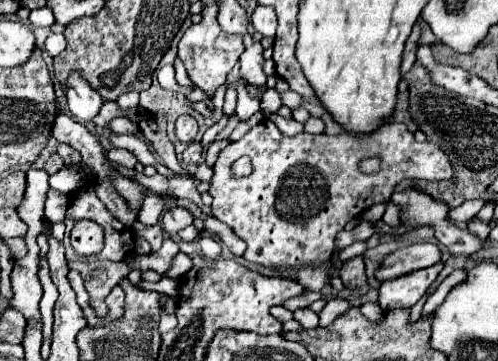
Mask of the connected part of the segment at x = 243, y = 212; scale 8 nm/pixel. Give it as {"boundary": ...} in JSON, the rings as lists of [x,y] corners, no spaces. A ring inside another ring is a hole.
{"boundary":[[[266,119],[258,123],[254,129],[250,129],[242,139],[230,143],[218,157],[214,165],[214,177],[210,183],[210,195],[214,197],[212,203],[212,215],[226,223],[240,239],[246,241],[248,249],[244,257],[250,263],[264,265],[272,271],[276,271],[284,279],[298,281],[310,291],[322,291],[324,285],[330,279],[330,257],[334,251],[336,235],[344,229],[344,225],[360,215],[364,209],[390,199],[394,185],[402,179],[428,179],[428,181],[440,181],[440,179],[450,179],[452,177],[452,167],[448,157],[436,147],[426,143],[418,143],[414,135],[406,129],[402,123],[386,123],[374,133],[368,135],[352,135],[352,133],[342,133],[342,135],[310,135],[306,131],[288,137],[278,131],[274,121]],[[240,155],[252,157],[254,171],[248,177],[234,179],[230,175],[230,165],[236,161]],[[370,155],[380,155],[382,157],[382,167],[378,173],[366,175],[358,169],[358,161]]]}

